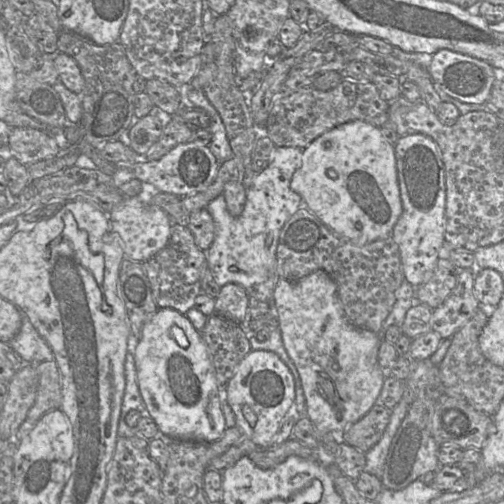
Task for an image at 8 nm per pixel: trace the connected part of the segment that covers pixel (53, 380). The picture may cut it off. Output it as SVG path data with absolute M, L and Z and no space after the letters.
M55 360L40 362L36 365L36 369L39 376L36 399L17 431L17 440L24 439L43 415L51 410L60 409L61 406L60 372Z

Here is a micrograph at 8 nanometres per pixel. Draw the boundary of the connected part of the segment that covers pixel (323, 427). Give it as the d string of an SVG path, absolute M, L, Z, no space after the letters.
M323 270L314 271L297 281L279 279L274 289L274 301L284 348L300 377L307 418L321 432L344 432L365 416L378 401L385 378L378 364L382 335L356 327L347 319L337 285Z

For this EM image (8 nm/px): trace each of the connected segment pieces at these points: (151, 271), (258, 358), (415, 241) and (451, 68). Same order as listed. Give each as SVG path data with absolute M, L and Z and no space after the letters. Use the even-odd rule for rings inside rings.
M172 223L170 238L165 247L143 264L158 308L172 308L186 314L194 307L196 297L202 293L201 278L208 264L206 252L195 244L187 226Z
M251 350L237 366L227 383L227 401L231 407L236 427L258 447L266 448L278 432L288 409L295 402L294 377L287 365L272 351ZM248 405L257 416L255 426L245 419L242 407Z
M427 135L401 136L394 149L403 211L391 236L399 248L404 279L417 287L432 277L445 240L445 168L437 143Z
M440 49L433 54L427 72L433 83L439 84L449 96L471 104L486 103L496 80L496 69L486 61L449 49Z

